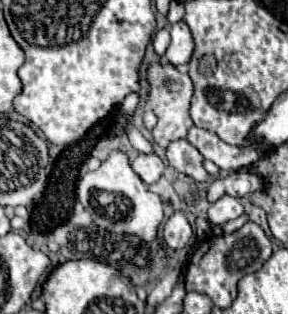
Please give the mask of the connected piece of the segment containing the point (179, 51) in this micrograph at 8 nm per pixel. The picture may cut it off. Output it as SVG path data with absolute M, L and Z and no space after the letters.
M183 21L171 25L171 45L165 53L167 61L173 65L185 65L189 63L191 53L193 53L193 37L187 25Z

